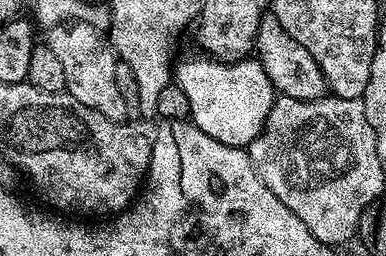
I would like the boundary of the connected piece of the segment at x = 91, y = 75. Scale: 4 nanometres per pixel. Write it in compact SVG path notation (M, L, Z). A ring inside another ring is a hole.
M81 20L56 24L54 28L48 29L47 36L47 45L59 58L64 69L64 91L70 92L76 100L83 102L83 106L91 106L91 110L103 114L103 118L116 124L122 123L130 113L115 82L115 66L119 57L108 39L98 29L84 24Z

